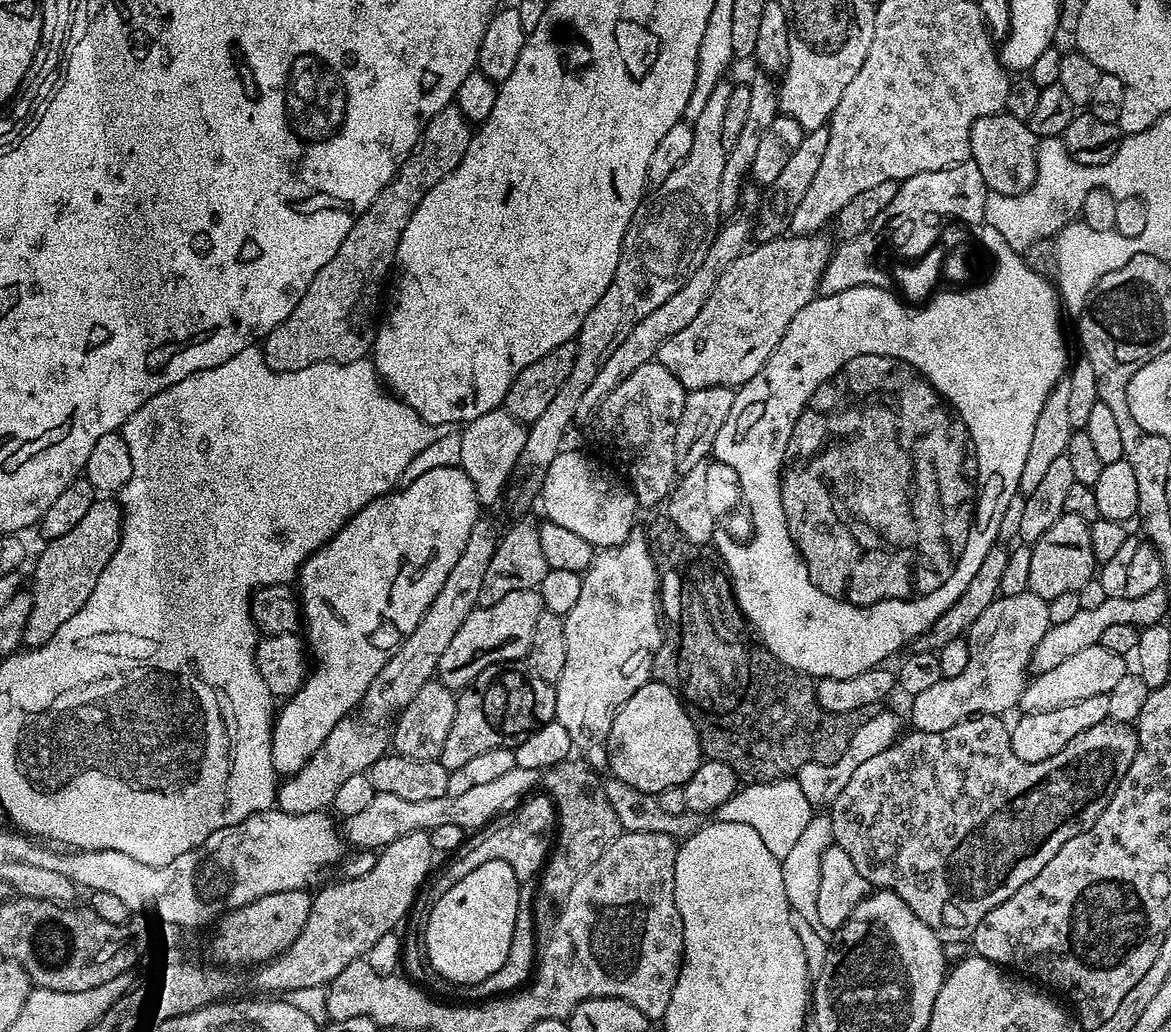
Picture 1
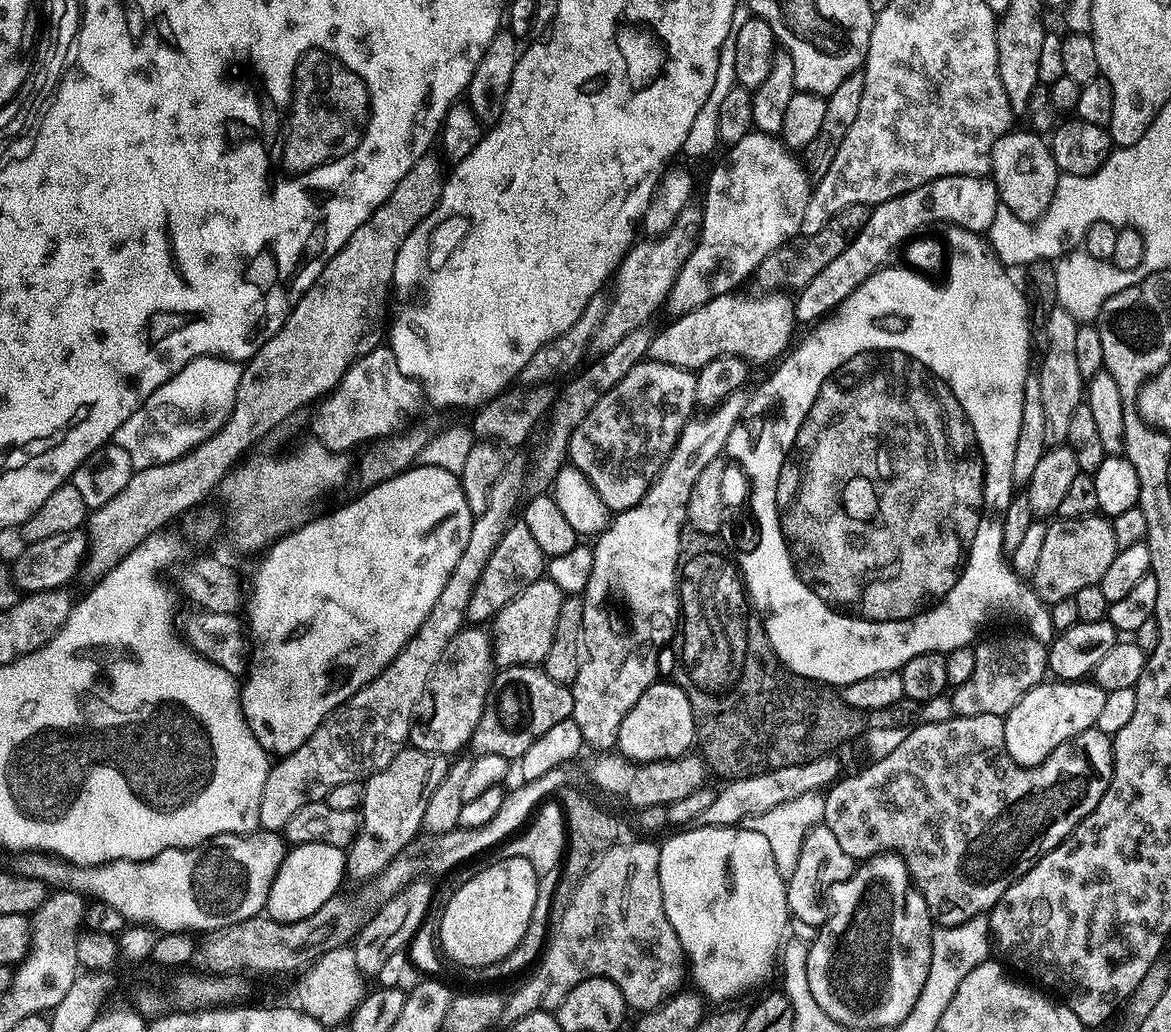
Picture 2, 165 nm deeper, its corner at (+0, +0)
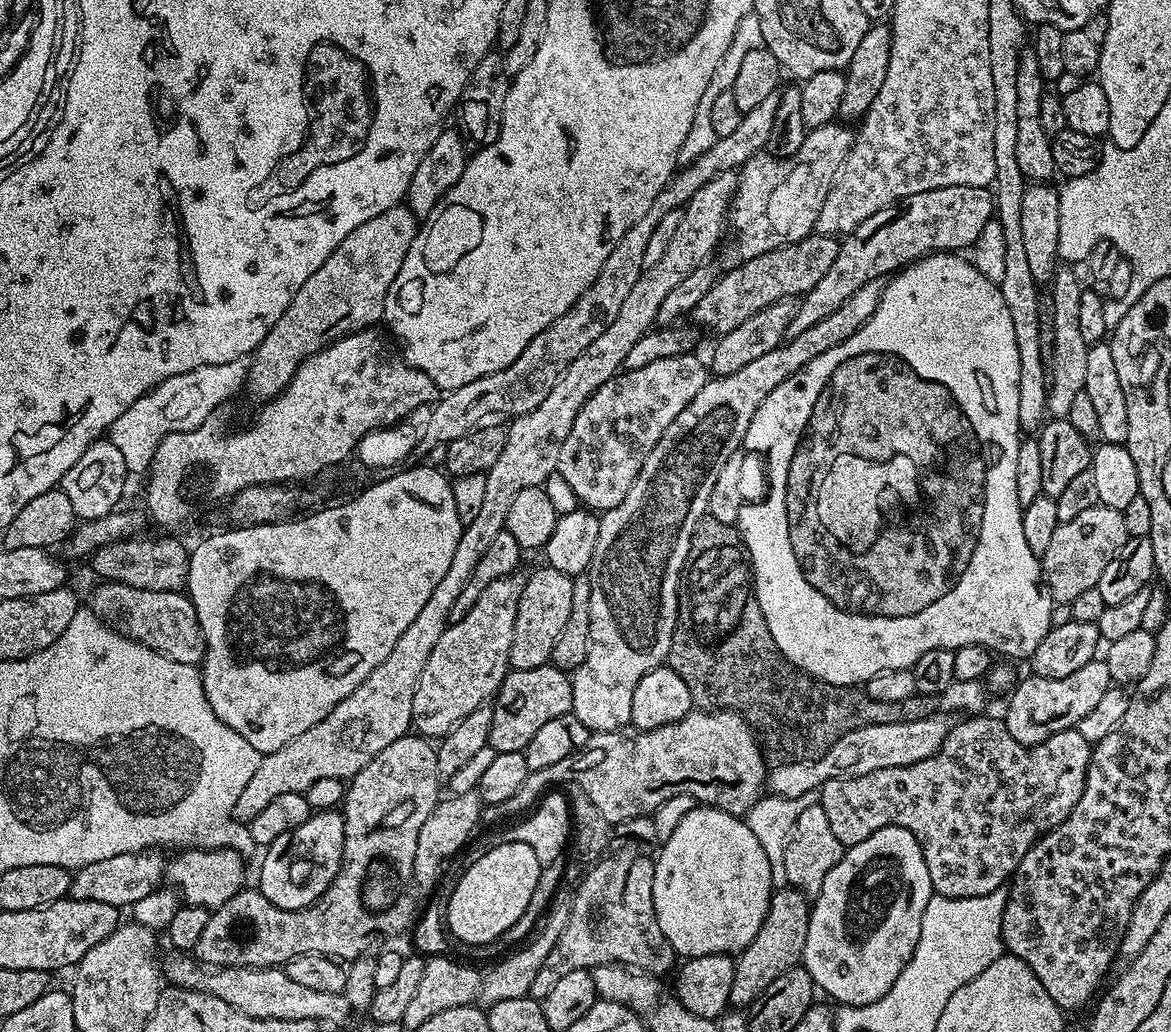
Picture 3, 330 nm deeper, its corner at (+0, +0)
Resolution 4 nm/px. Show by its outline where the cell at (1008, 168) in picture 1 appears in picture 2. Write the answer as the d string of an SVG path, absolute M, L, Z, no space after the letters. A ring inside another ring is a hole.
M1013 130L994 142L990 178L996 183L996 193L1005 209L1014 213L1019 220L1035 222L1050 206L1061 173L1052 157L1049 141L1041 133L1023 131Z

